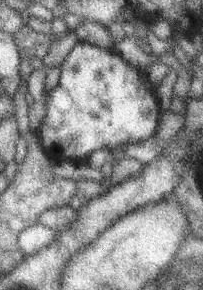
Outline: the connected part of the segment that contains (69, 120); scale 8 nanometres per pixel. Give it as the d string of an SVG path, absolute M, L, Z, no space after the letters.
M78 42L74 45L73 49L69 51L69 54L60 63L60 73L58 79L58 85L46 91L45 100L45 115L41 119L41 127L36 132L36 138L40 148L46 153L46 155L64 155L67 159L81 158L87 155L89 152L96 149L109 149L115 145L121 145L125 143L138 143L145 139L152 139L157 128L159 120L159 107L158 100L151 91L151 85L146 82L145 77L141 75L141 68L138 69L125 62L117 51L110 51L109 49L97 48L95 45L88 45L85 42Z

